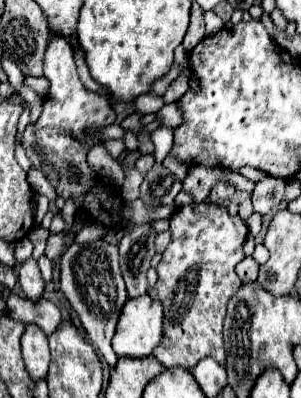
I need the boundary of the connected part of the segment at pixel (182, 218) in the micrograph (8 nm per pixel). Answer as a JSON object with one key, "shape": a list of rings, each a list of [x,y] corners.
{"shape":[[[201,202],[177,208],[169,232],[171,242],[157,266],[159,280],[149,288],[149,296],[163,304],[163,342],[153,356],[165,368],[183,366],[191,370],[207,356],[225,364],[221,330],[227,302],[241,288],[235,266],[245,258],[241,246],[247,238],[247,224],[239,216],[231,216],[225,206]]]}

